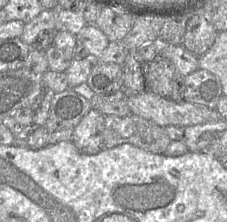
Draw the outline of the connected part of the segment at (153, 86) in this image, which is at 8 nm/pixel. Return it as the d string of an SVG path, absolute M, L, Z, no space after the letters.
M163 53L144 62L145 91L175 102L184 99L184 77Z

